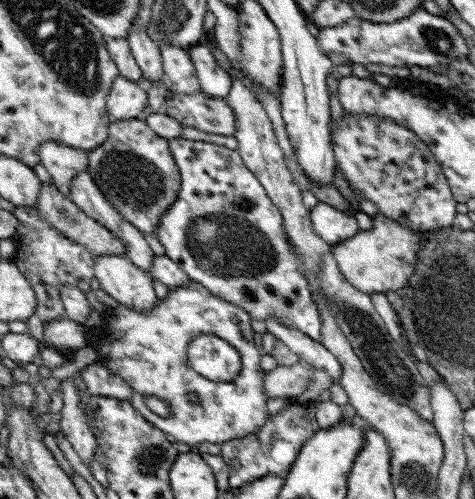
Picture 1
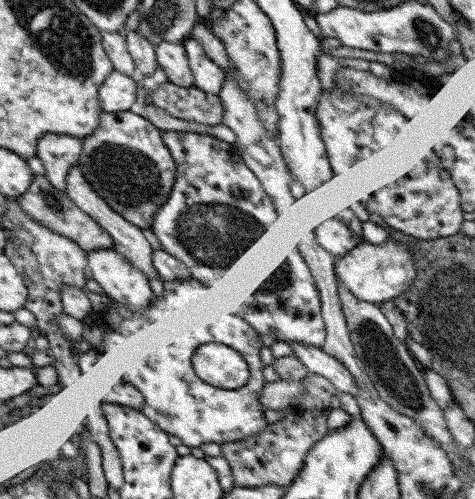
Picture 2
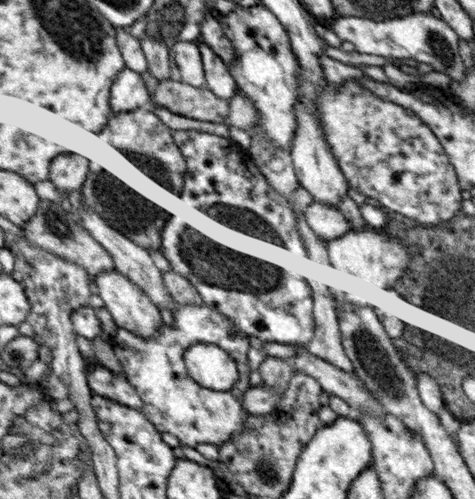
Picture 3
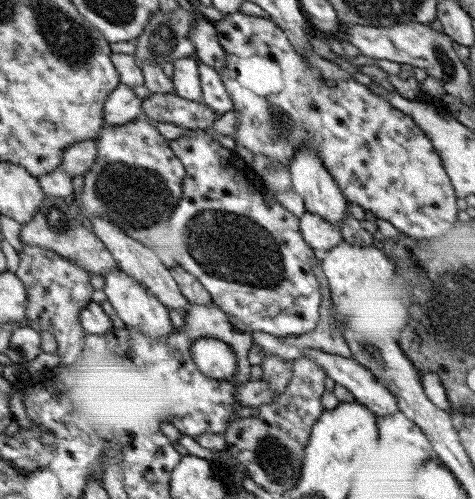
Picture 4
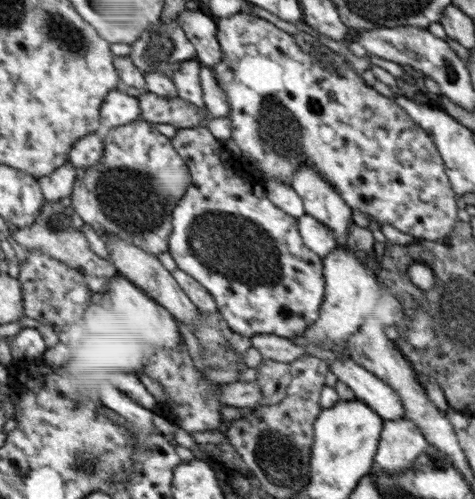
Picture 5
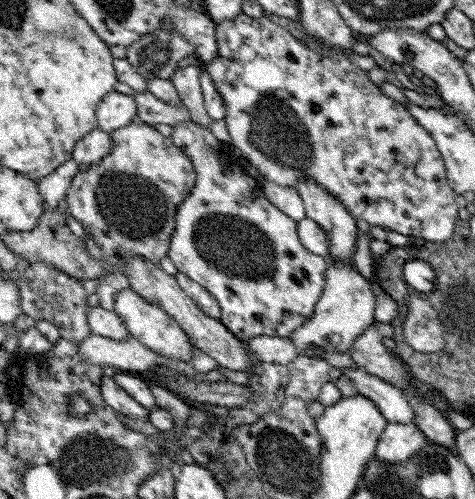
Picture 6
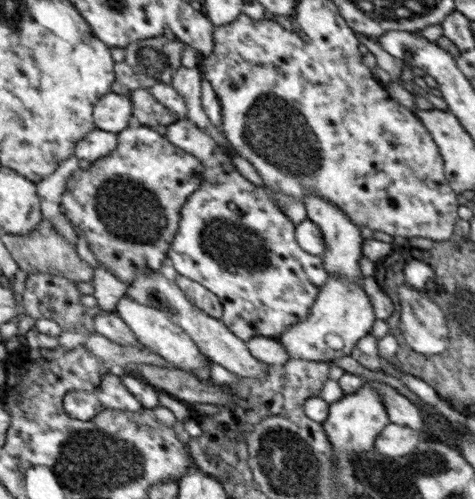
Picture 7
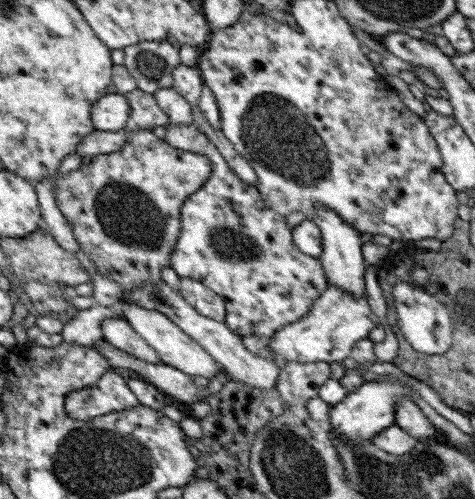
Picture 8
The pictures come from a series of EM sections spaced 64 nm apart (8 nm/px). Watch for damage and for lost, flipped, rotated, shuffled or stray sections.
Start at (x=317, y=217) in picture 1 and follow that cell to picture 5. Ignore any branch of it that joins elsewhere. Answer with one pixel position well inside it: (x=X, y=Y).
(x=316, y=235)

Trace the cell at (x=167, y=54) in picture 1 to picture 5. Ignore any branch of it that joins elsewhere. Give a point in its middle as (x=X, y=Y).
(x=186, y=81)

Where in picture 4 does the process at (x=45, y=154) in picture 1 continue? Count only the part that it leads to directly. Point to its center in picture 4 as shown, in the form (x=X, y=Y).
(x=78, y=160)

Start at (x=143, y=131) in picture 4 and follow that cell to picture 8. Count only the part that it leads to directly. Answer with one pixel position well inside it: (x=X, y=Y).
(x=124, y=206)

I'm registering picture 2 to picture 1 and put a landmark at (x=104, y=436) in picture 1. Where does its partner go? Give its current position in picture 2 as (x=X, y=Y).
(x=111, y=446)

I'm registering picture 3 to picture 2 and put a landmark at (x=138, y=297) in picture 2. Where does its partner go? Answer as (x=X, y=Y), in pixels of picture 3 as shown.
(x=143, y=315)

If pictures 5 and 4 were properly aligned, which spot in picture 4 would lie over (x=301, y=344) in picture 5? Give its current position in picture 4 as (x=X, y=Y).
(x=301, y=344)

